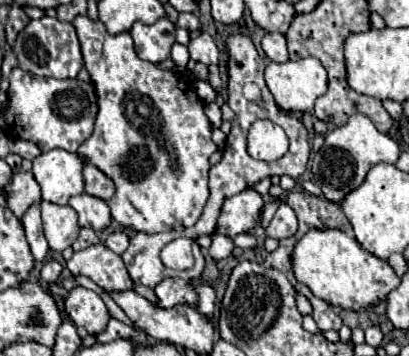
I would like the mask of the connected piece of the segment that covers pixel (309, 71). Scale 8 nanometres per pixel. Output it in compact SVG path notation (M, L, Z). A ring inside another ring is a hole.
M313 57L269 63L265 69L265 81L275 103L285 111L311 113L315 99L327 91L327 71Z

